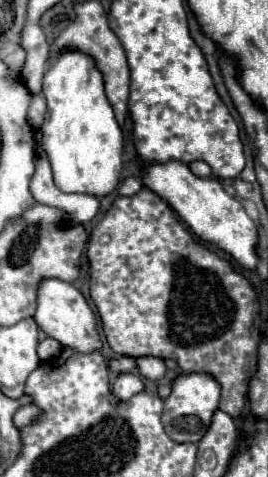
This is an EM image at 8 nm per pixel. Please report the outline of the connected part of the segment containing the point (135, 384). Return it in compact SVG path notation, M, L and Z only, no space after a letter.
M119 374L113 388L111 388L111 394L115 400L129 400L133 394L141 392L143 390L143 382L139 376L135 374Z

